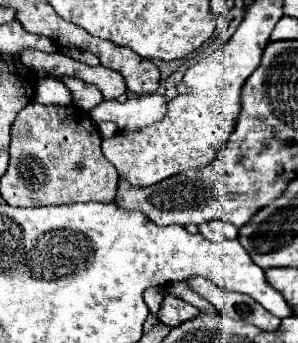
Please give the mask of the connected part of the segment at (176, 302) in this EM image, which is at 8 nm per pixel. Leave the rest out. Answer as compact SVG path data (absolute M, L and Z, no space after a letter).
M167 293L161 303L161 309L159 309L159 321L169 327L175 327L175 325L181 325L183 321L193 319L197 313L199 313L199 309L193 307L191 303Z

